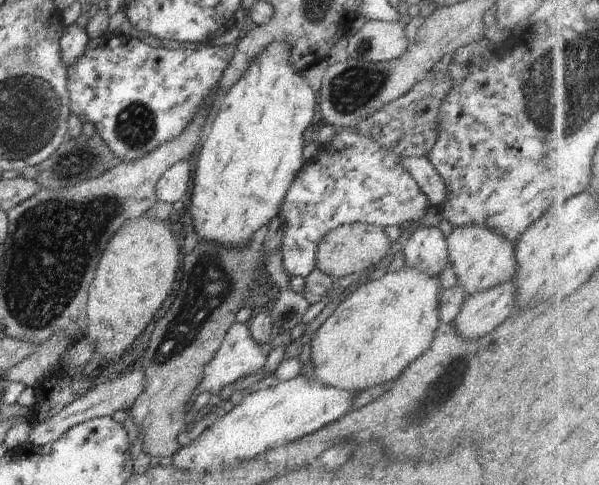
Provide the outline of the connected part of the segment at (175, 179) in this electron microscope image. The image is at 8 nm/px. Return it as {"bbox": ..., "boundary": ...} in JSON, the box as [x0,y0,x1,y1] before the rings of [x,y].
{"bbox":[155,160,191,203],"boundary":[[[187,160],[176,162],[157,181],[155,187],[157,201],[174,203],[183,200],[183,196],[188,192],[189,180],[191,180],[189,162]]]}

